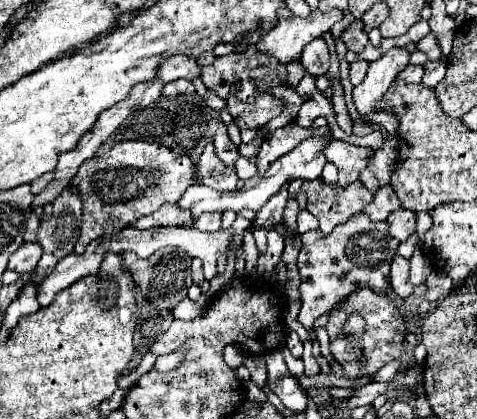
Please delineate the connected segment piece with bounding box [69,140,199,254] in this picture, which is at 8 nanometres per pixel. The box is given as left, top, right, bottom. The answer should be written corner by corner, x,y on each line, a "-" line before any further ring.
123,140
117,142
109,152
85,160
75,178
69,182
71,188
79,190
83,200
81,238
75,246
75,252
81,254
91,240
119,234
123,228
131,226
141,216
153,214
163,204
175,204
193,184
199,184
193,160
187,154
173,158
171,148
155,142

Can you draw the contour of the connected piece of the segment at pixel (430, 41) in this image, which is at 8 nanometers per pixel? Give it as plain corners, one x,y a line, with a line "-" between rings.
427,34
425,38
421,38
417,42
417,50
423,52
427,56
427,60
439,60
441,58
439,56
439,44
437,44
435,36
431,36
431,34

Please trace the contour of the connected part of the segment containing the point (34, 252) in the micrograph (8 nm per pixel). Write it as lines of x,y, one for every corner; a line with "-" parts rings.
23,242
19,246
19,250
11,254
7,268
13,270
13,272
19,272
19,274
31,272
31,268
35,268
35,264
39,262
41,252
43,250
41,250
39,244
35,244
35,242

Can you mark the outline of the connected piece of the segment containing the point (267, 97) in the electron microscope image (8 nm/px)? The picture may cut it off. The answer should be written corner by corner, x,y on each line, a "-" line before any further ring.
235,80
231,84
231,92
229,92
229,98
227,98
227,112
235,120
243,120
247,124
247,128
265,126
271,118
275,118
275,114
279,114
283,110
283,100
273,96
267,90
255,92
255,102
251,102
251,104
241,102
237,98
239,86
241,86
241,80

